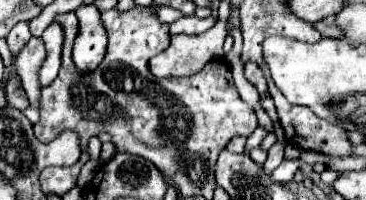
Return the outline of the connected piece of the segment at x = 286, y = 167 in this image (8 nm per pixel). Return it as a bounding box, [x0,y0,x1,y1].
[271,160,299,182]

